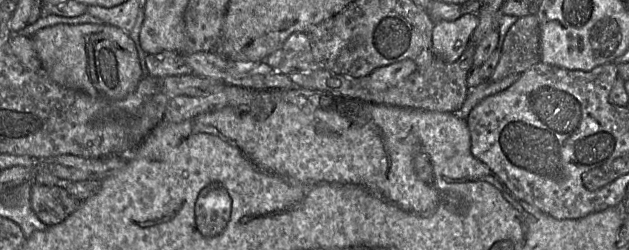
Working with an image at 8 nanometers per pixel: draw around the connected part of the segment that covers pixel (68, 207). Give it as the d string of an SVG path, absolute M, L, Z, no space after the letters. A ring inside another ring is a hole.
M33 181L31 183L31 208L47 227L61 223L82 202L70 195L62 186L45 186Z

